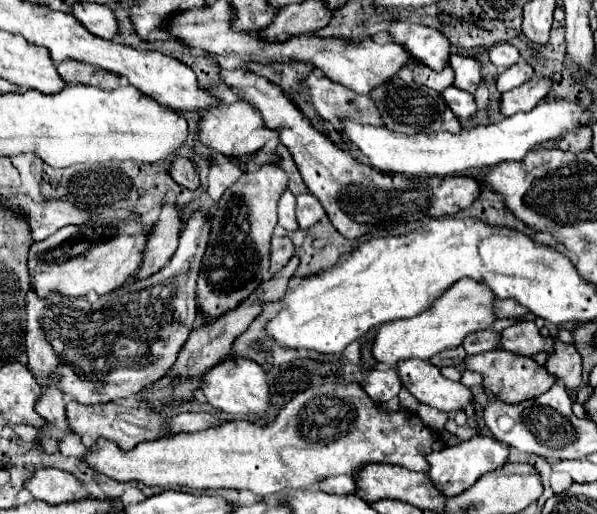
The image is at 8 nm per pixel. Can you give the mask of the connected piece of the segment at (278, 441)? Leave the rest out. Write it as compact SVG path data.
M323 384L307 388L297 394L279 414L269 422L249 422L233 420L223 422L219 428L209 428L193 434L175 434L169 438L159 438L151 442L137 444L131 452L121 452L113 442L99 440L93 450L89 450L87 462L97 472L119 480L139 480L147 486L189 486L189 488L237 488L251 490L257 496L271 496L287 488L309 488L325 480L327 476L355 476L359 468L367 464L399 464L409 470L427 472L427 454L441 448L439 432L431 430L421 422L421 418L407 410L387 412L379 408L359 384Z

